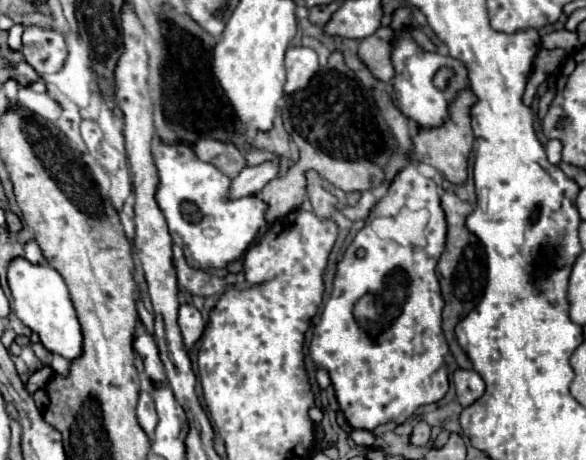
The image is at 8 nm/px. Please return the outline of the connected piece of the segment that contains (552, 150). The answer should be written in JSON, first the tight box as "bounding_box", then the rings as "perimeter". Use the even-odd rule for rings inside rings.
{"bounding_box":[546,139,562,165],"perimeter":[[[558,139],[549,140],[546,144],[546,154],[549,162],[558,165],[561,161],[562,143]]]}

